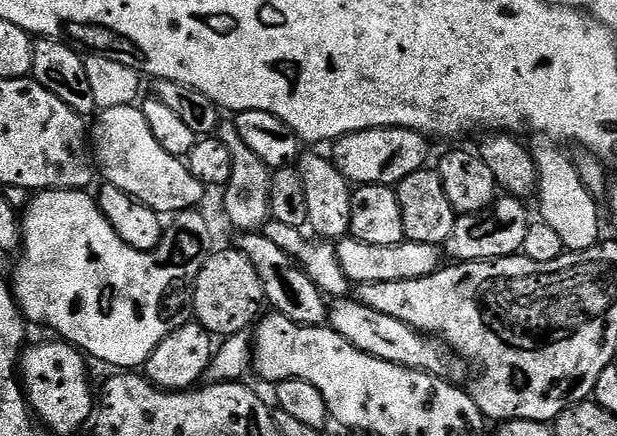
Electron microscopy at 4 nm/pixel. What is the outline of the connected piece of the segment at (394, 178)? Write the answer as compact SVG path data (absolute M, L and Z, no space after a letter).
M367 129L347 133L334 142L334 164L338 172L353 186L386 185L395 187L402 179L421 172L428 161L428 145L423 133L412 129Z

